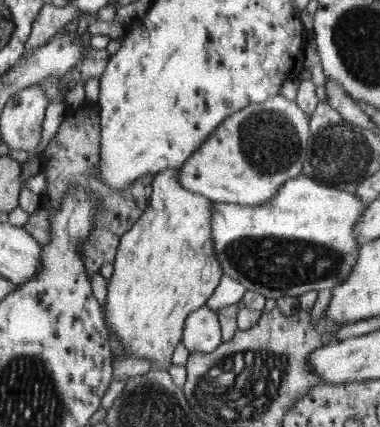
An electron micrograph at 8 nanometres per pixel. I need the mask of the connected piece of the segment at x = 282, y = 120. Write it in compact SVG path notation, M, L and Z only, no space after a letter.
M281 94L234 112L182 165L184 188L219 203L260 205L276 195L288 179L301 174L309 149L309 118Z

